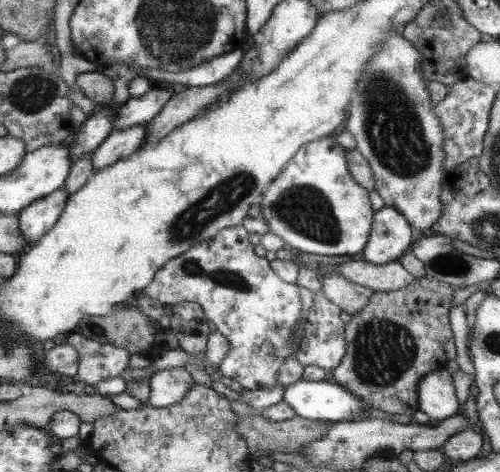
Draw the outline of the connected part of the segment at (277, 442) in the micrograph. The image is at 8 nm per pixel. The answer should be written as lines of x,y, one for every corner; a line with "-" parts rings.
238,416
234,427
248,440
248,447
269,451
298,452
304,446
324,436
328,424
334,422
310,421
300,416
281,422
272,422
264,416

